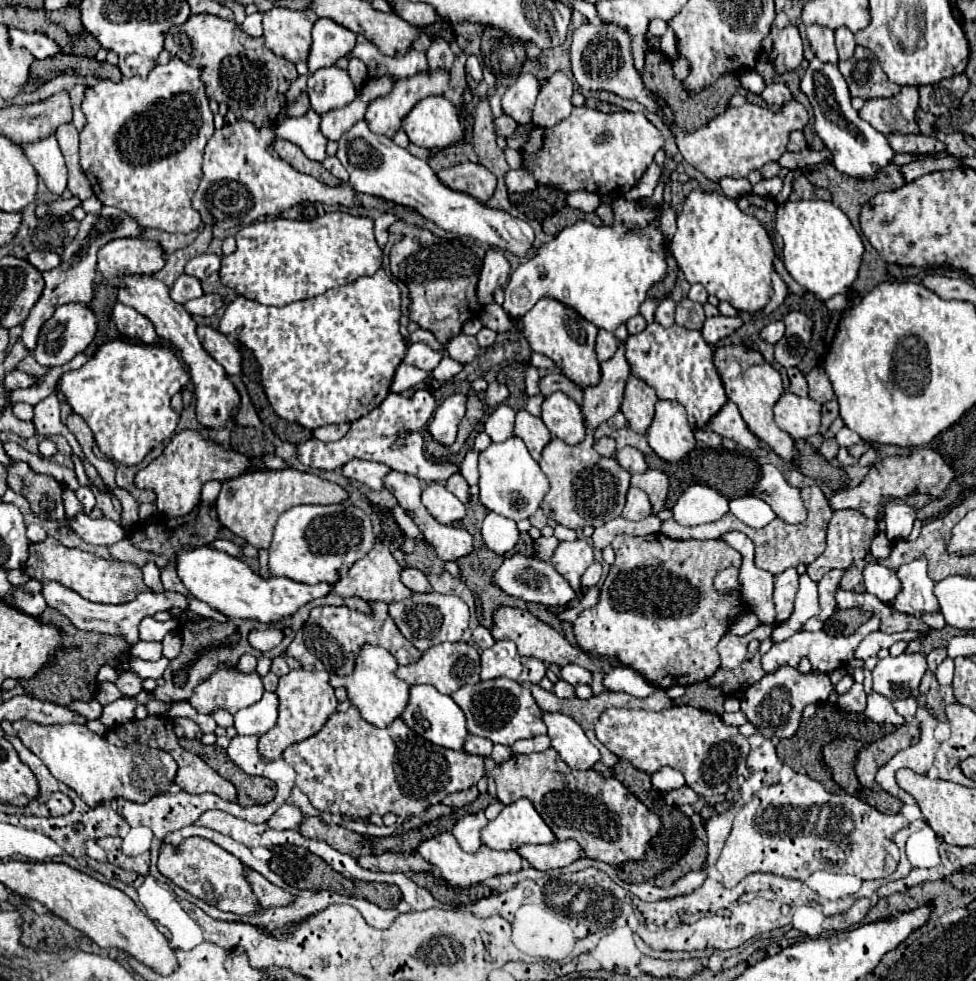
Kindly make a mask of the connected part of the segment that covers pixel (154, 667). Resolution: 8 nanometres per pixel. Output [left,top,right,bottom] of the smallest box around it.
[130,658,168,678]

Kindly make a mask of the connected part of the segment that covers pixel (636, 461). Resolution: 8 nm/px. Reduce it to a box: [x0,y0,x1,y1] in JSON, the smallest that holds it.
[616,446,648,474]

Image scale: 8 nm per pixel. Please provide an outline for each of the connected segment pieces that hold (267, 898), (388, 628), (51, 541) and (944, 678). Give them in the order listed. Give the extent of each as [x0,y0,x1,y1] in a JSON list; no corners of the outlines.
[[244,868,294,908],[286,602,422,674],[24,536,144,604],[936,658,954,684]]

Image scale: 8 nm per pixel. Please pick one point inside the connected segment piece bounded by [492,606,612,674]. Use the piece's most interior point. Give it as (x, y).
(534, 638)

